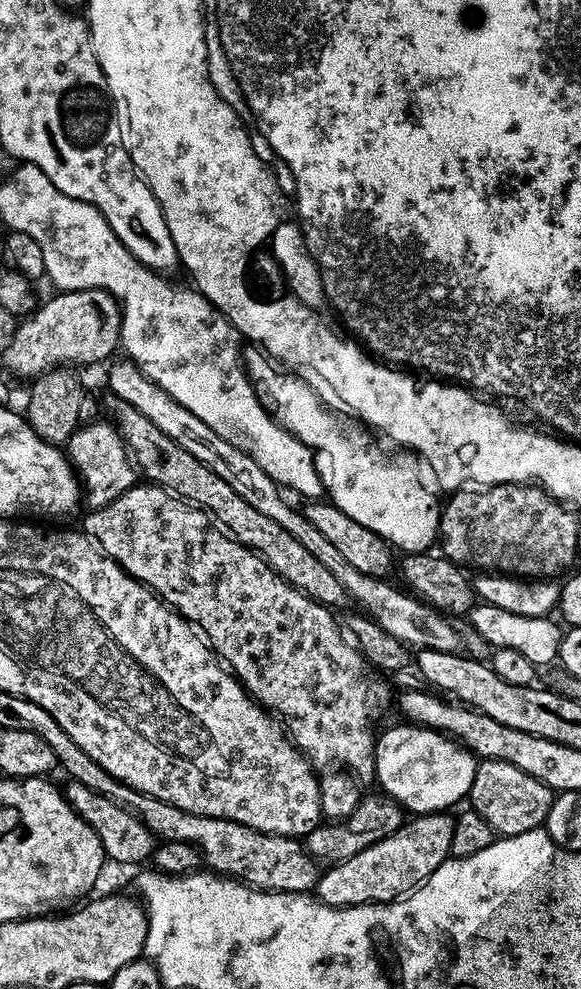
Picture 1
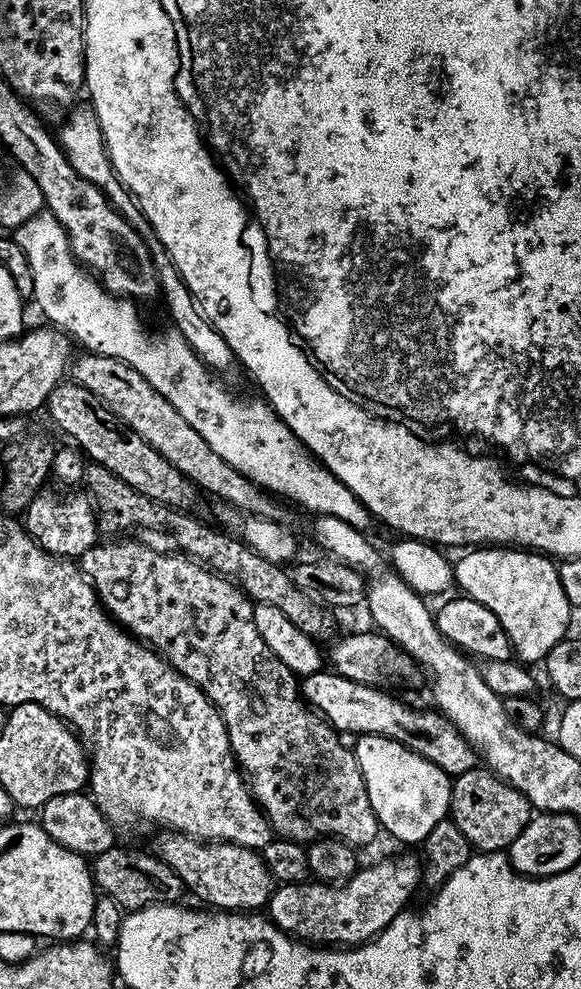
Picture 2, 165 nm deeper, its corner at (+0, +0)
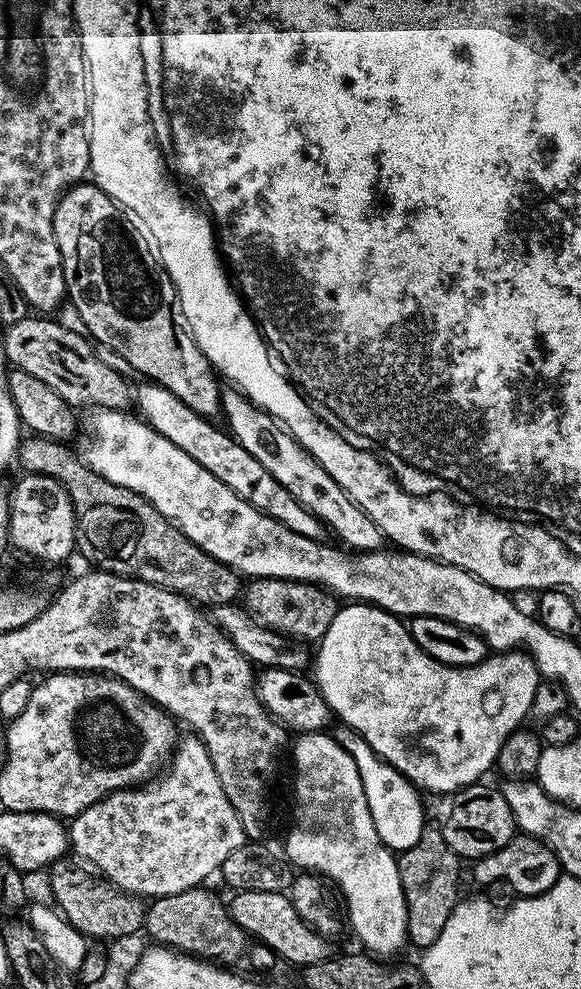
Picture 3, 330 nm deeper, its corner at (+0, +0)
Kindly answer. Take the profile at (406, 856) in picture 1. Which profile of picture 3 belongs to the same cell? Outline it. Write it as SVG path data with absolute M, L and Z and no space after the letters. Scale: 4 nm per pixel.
M237 891L230 900L230 911L234 922L242 930L246 930L255 940L272 949L282 960L293 966L303 966L322 962L333 955L329 937L319 936L314 929L308 928L298 918L298 910L294 910L292 900L283 892L242 892Z

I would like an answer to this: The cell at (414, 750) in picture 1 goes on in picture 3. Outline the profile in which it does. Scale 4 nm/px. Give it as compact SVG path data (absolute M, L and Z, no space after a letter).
M343 726L337 729L334 732L336 741L348 751L350 758L354 758L358 766L358 774L366 790L366 802L370 806L378 838L382 838L384 845L392 849L393 853L405 852L407 848L414 846L414 842L418 842L422 830L426 827L424 804L420 801L421 793L401 772L394 770L394 766L390 766L378 754L374 754L374 750L370 750L370 746L355 730Z

